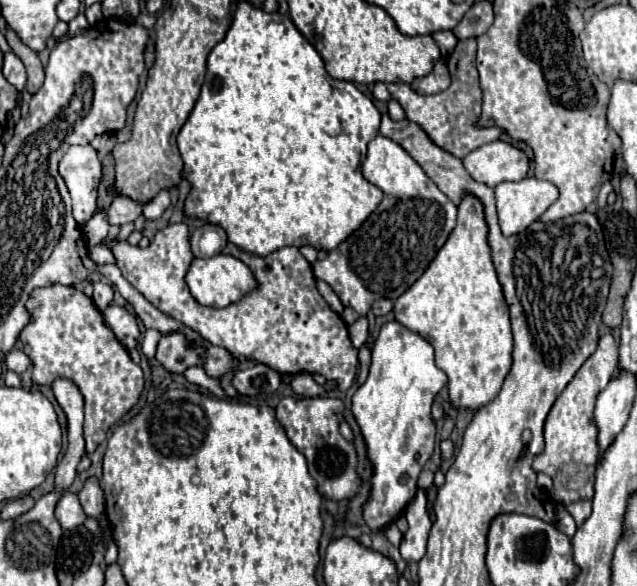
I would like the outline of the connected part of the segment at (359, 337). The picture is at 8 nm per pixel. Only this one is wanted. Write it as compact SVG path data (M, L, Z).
M367 316L357 318L357 320L349 326L349 336L351 336L351 342L353 342L357 348L361 348L361 346L365 344L365 340L367 340L367 336L369 336L369 320L367 320Z

